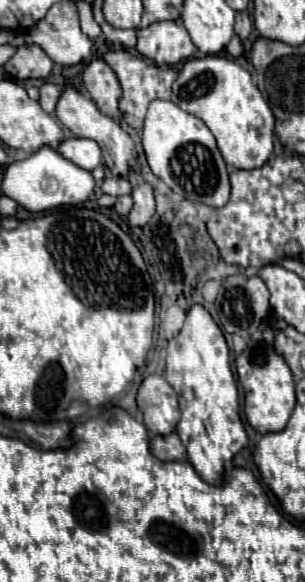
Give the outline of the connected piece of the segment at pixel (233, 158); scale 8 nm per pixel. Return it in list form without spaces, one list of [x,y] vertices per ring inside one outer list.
[[[205,56],[187,60],[173,82],[171,102],[205,122],[229,166],[251,170],[269,160],[275,136],[273,112],[259,88],[251,82],[251,74],[231,58]]]

